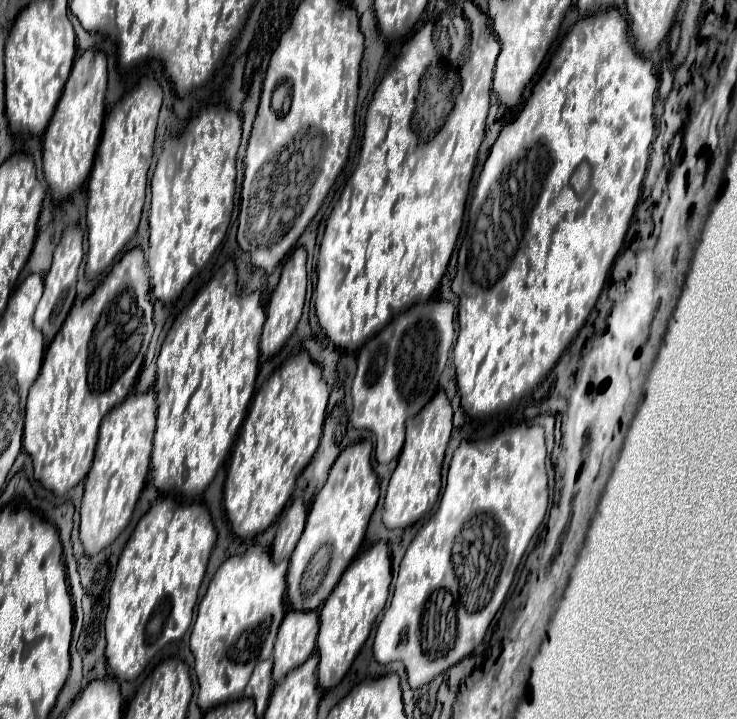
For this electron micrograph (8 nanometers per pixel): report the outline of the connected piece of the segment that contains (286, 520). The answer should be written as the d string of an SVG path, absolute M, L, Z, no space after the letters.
M295 499L289 505L289 509L283 513L283 517L279 519L277 535L275 535L273 551L271 551L273 561L279 563L279 561L291 557L291 553L305 529L305 519L307 519L307 509L301 499Z

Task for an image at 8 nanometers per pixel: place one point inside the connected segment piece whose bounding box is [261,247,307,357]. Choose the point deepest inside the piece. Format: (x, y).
(285, 306)

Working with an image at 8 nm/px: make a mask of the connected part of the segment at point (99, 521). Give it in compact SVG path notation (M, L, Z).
M153 391L141 395L131 393L101 421L95 461L85 479L85 493L81 503L79 537L87 557L109 547L131 519L131 513L135 509L135 503L141 495L141 489L149 473L151 443L155 433L155 413L157 413L157 401Z

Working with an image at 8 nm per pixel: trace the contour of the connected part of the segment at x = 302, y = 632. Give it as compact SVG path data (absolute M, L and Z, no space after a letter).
M289 611L279 627L273 649L273 681L279 683L285 675L305 663L315 651L319 617L315 611Z

